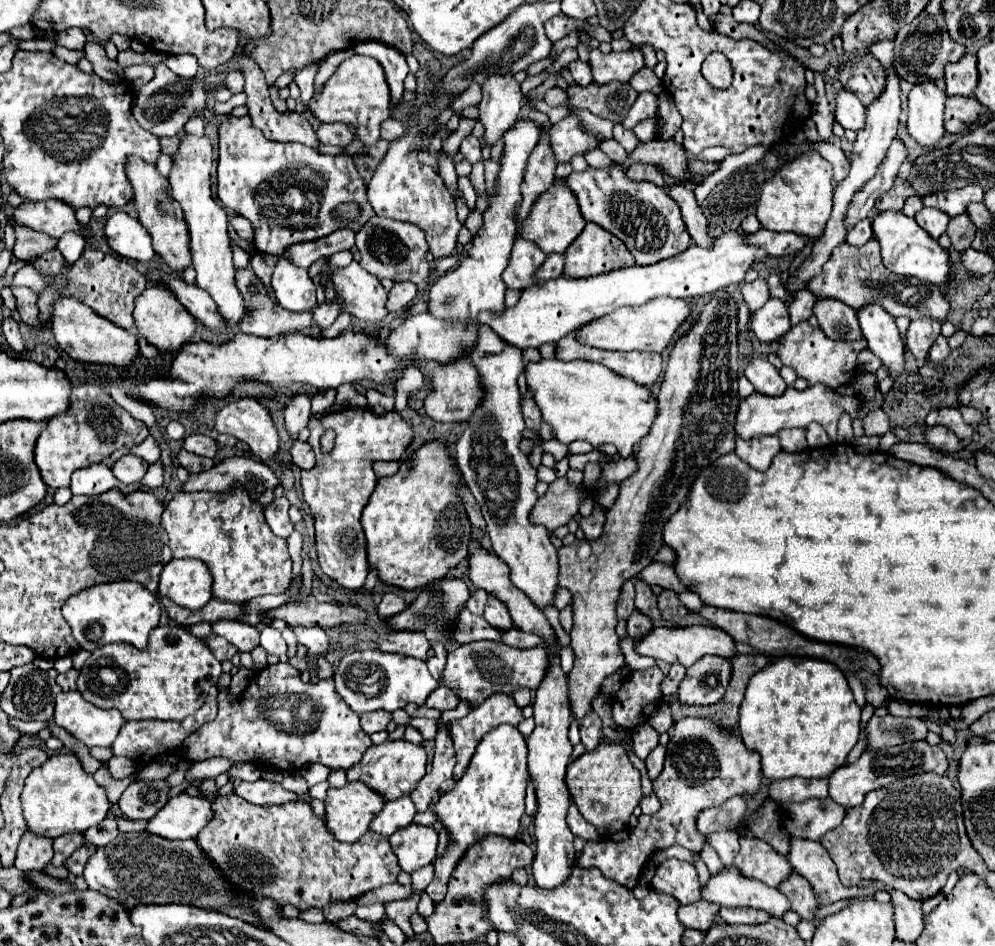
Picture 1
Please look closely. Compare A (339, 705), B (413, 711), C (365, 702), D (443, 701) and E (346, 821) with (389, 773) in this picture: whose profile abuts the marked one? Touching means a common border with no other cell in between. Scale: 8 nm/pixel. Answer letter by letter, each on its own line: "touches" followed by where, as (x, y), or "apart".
A: touches (360, 759)
B: apart
C: apart
D: apart
E: touches (368, 787)

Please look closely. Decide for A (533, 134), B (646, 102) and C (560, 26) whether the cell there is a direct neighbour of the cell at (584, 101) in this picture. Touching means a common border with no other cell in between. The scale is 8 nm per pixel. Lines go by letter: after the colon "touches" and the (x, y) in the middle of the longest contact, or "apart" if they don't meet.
A: apart
B: touches (630, 107)
C: apart

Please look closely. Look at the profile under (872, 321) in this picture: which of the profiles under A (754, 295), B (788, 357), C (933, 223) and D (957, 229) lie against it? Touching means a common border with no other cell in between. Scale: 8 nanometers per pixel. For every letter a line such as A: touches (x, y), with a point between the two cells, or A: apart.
A: apart
B: touches (866, 341)
C: apart
D: apart

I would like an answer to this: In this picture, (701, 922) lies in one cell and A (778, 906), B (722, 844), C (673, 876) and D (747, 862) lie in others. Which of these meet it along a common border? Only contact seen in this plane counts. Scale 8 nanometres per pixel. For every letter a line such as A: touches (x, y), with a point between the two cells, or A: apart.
A: touches (711, 901)
B: apart
C: touches (690, 903)
D: apart

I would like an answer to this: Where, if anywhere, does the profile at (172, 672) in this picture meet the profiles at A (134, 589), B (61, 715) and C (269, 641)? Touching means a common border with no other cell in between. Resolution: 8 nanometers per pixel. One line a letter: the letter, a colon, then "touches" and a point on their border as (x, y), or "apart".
A: touches (127, 642)
B: touches (100, 708)
C: apart

